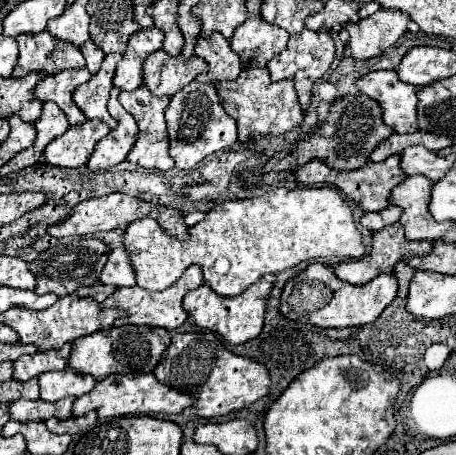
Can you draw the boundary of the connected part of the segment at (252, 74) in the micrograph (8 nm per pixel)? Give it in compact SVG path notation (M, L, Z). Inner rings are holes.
M245 69L235 81L217 83L215 89L225 113L237 121L241 143L253 143L265 135L277 137L301 127L303 123L303 113L291 81L273 83L267 69Z

